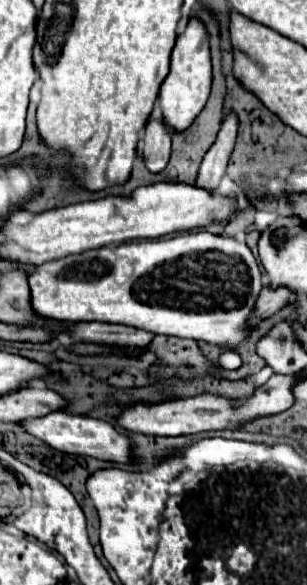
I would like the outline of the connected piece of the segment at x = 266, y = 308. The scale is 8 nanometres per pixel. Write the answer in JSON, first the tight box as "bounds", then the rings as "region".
{"bounds":[255,286,289,320],"region":[[[265,286],[265,288],[261,290],[259,300],[257,300],[257,310],[255,310],[257,320],[271,318],[271,316],[277,314],[287,302],[289,302],[289,290],[285,290],[285,286],[281,286],[281,290],[273,290],[271,286]]]}

